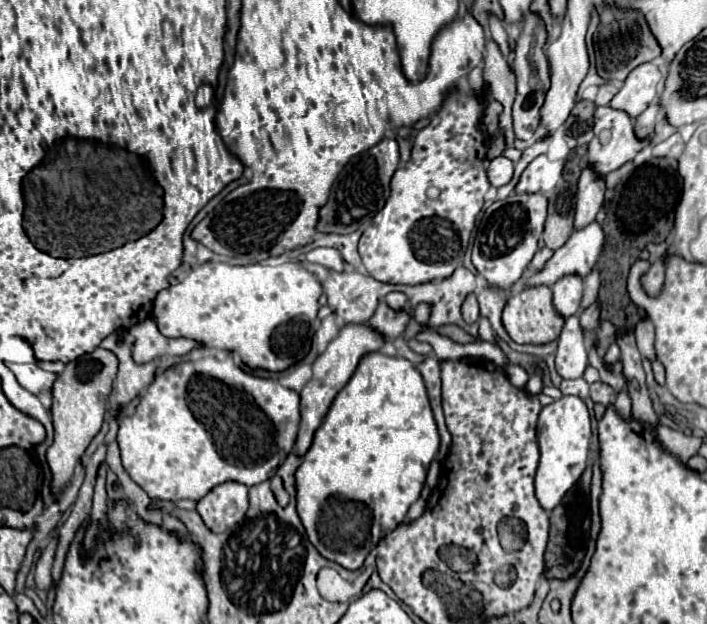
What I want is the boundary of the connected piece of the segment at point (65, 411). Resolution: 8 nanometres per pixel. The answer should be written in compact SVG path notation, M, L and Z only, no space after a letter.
M95 348L91 354L77 358L65 364L63 374L53 384L53 426L55 426L55 440L53 446L47 450L47 462L53 474L53 490L61 490L63 484L71 478L81 454L89 446L91 438L101 430L105 404L111 394L113 380L117 376L117 358L111 350Z

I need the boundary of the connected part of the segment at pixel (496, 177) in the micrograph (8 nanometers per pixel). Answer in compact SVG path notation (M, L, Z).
M497 156L497 158L489 160L489 164L487 164L487 178L489 178L489 182L495 188L507 184L511 180L511 176L513 176L513 162L509 158Z

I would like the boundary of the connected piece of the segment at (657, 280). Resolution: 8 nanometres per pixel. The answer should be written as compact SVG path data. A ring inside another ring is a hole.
M661 258L657 264L651 264L651 268L643 274L641 284L649 296L657 296L663 288L663 280L665 280L665 266L663 266L663 258Z

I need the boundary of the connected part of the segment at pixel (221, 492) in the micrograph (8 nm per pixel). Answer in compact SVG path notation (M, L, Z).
M225 482L215 486L197 502L197 512L203 518L205 526L211 532L219 534L241 522L249 508L247 492L249 488L239 482Z

